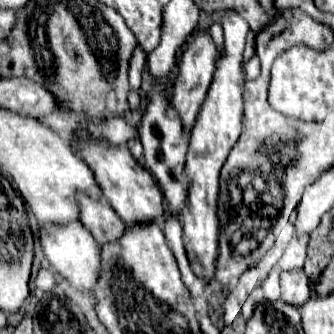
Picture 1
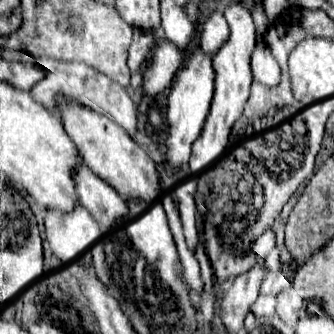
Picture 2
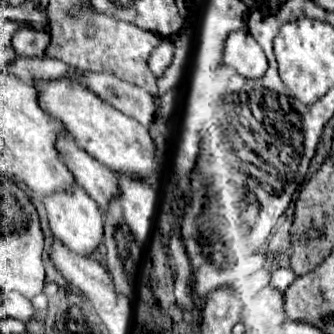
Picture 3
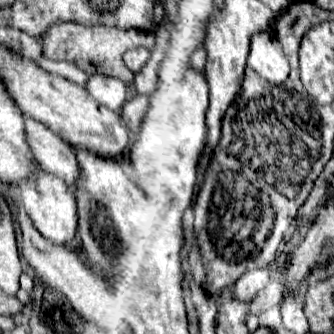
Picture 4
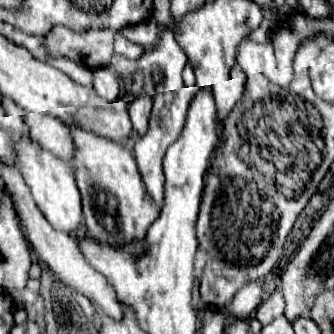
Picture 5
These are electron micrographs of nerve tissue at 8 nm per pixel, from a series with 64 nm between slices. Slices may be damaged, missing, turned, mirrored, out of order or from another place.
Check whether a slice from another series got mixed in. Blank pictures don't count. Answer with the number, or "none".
none

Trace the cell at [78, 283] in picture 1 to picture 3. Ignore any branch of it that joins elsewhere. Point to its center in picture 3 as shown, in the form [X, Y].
[75, 219]

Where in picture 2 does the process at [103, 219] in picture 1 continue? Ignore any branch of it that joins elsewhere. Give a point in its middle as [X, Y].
[93, 193]

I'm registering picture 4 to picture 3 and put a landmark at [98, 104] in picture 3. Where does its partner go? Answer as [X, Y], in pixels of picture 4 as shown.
[79, 100]

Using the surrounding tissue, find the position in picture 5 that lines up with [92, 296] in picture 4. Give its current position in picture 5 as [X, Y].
[100, 289]

